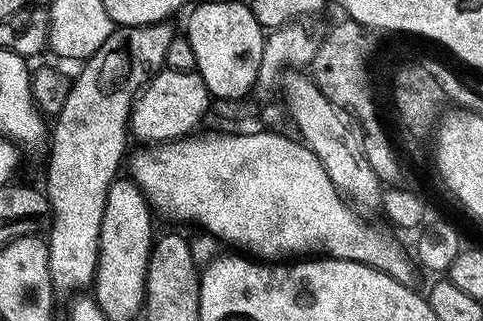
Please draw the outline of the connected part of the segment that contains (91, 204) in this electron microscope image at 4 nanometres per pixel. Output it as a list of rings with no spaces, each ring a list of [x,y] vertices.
[[[163,22],[161,24],[115,27],[114,32],[107,38],[107,41],[78,68],[70,85],[70,93],[64,99],[63,109],[60,110],[58,115],[53,117],[52,131],[48,136],[48,145],[50,144],[50,165],[46,168],[46,184],[44,183],[44,191],[46,197],[50,200],[50,211],[52,215],[48,220],[48,225],[50,224],[50,237],[45,237],[44,243],[46,246],[48,270],[50,271],[50,281],[54,283],[55,293],[62,294],[62,292],[74,291],[74,293],[77,293],[79,290],[89,289],[94,283],[94,272],[98,269],[98,239],[100,238],[102,219],[104,218],[104,210],[106,209],[106,195],[110,189],[111,182],[119,179],[120,172],[118,172],[118,167],[121,164],[123,167],[124,161],[128,156],[128,151],[126,152],[126,136],[128,140],[128,133],[130,132],[130,110],[137,101],[138,93],[146,87],[151,76],[165,65],[166,55],[168,54],[168,42],[172,42],[176,35],[176,29],[172,25],[173,23]]]

